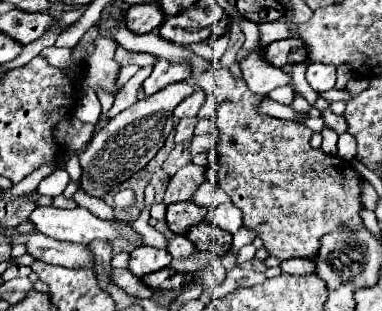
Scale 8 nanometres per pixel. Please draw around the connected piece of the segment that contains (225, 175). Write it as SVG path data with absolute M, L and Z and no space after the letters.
M101 16L95 26L111 32L113 40L129 52L147 52L171 62L191 64L191 82L195 80L195 84L201 84L206 94L215 96L219 105L219 186L243 212L245 228L257 232L271 256L281 260L315 258L323 234L335 230L339 224L363 228L359 216L359 210L363 208L361 176L347 160L327 156L323 150L313 150L309 146L311 130L305 124L257 112L257 106L265 96L253 96L245 80L235 78L229 68L219 68L215 64L205 68L205 58L195 56L183 46L167 42L153 32L135 34L123 22L113 18Z

